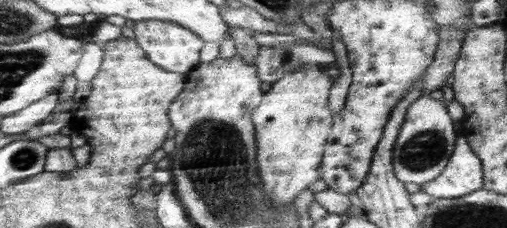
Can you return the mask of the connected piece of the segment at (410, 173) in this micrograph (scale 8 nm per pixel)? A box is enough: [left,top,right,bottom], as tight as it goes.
[395,94,461,186]

